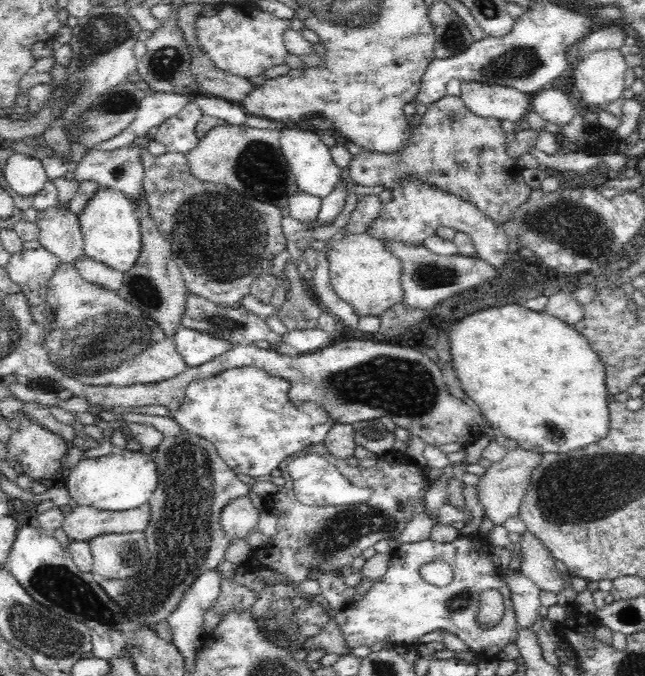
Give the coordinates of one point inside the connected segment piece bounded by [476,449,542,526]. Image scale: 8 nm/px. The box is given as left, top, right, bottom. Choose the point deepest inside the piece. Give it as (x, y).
(501, 488)

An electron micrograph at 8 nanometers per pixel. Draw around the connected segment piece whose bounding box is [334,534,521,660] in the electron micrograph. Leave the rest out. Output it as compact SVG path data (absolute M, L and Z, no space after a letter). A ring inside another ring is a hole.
M479 534L458 536L450 543L438 543L431 539L420 542L406 542L392 552L387 571L370 590L343 610L334 612L347 646L355 649L370 647L376 643L412 647L418 645L422 636L444 630L456 634L468 650L482 656L501 654L502 649L516 642L520 627L516 622L511 590L503 575L503 570L490 559L491 544ZM429 562L447 562L453 570L453 579L448 586L432 586L421 579L420 567ZM499 590L504 597L504 614L494 628L482 628L476 622L476 611L482 592Z

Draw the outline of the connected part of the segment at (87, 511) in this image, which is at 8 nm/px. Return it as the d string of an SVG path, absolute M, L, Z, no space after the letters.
M150 505L126 511L102 511L90 506L67 508L62 530L69 540L90 541L102 534L140 533L150 522Z

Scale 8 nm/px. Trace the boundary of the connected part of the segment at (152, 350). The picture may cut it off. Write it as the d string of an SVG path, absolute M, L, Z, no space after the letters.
M60 263L54 271L54 274L51 274L50 280L47 282L47 293L46 300L47 306L53 309L53 315L55 316L55 321L52 323L53 330L45 337L45 344L48 347L48 356L50 361L60 370L66 372L66 376L70 379L74 379L84 385L94 386L94 387L130 387L138 384L148 384L156 383L161 381L169 380L170 378L175 378L179 374L184 373L187 370L187 365L182 359L182 355L176 350L176 345L174 344L173 339L169 339L166 334L163 333L151 320L147 318L147 314L144 314L134 306L127 304L125 300L117 291L106 290L97 284L92 284L87 280L84 280L78 269L72 264Z

